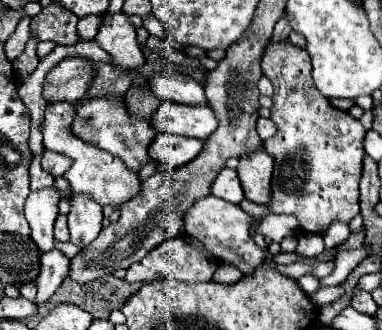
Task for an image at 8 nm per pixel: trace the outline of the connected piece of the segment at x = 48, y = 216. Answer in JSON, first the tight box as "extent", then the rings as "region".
{"extent":[25,185,61,253],"region":[[[53,185],[39,191],[31,191],[27,197],[25,219],[31,227],[31,239],[37,243],[41,253],[53,249],[53,223],[59,215],[59,201],[61,191]]]}

